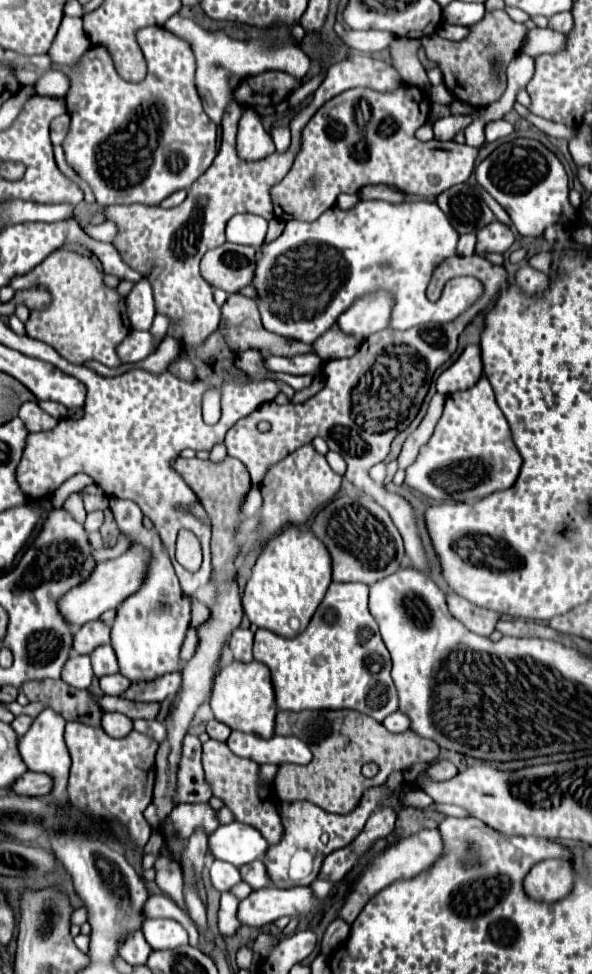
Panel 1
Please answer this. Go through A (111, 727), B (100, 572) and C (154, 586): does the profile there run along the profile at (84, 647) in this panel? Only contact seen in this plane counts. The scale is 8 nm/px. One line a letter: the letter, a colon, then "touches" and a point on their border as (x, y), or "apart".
A: apart
B: touches (86, 622)
C: touches (109, 635)

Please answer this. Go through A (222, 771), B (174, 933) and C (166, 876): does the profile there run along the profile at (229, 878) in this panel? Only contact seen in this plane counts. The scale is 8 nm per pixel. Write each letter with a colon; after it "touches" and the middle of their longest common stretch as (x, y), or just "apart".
A: apart
B: apart
C: apart

